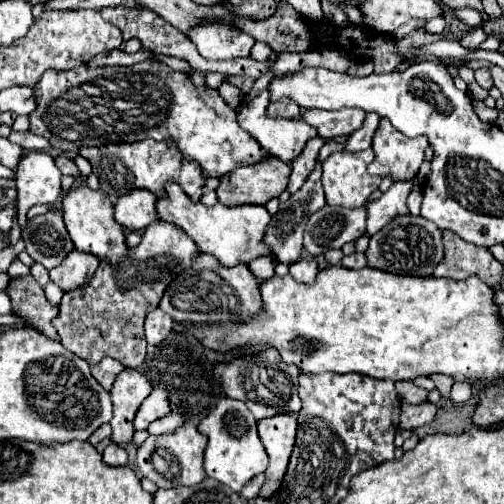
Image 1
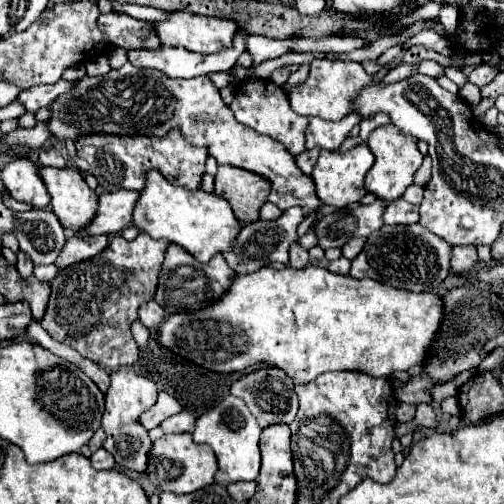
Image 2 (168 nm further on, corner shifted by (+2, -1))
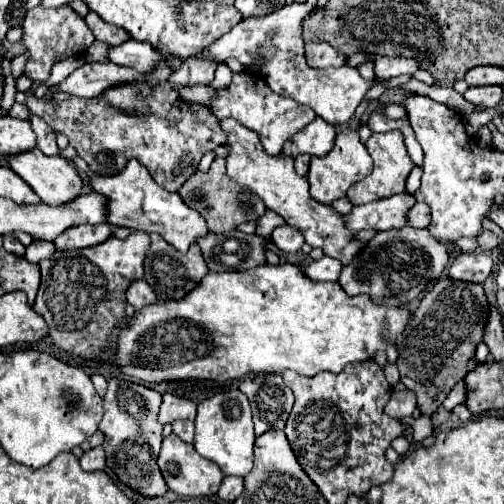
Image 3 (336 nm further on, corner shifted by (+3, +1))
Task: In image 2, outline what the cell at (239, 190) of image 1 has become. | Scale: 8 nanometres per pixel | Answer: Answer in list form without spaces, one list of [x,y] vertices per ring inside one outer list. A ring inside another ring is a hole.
[[[219,166],[213,194],[225,198],[237,220],[241,220],[241,226],[245,226],[259,220],[259,208],[265,204],[269,188],[271,186],[263,176],[235,166]]]

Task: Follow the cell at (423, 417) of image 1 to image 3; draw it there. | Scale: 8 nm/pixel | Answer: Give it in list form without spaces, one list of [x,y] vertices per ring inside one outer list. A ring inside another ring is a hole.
[[[394,390],[392,392],[392,398],[390,402],[386,404],[384,412],[396,420],[402,420],[402,418],[408,418],[416,412],[418,404],[416,404],[416,396],[414,392],[410,390]]]

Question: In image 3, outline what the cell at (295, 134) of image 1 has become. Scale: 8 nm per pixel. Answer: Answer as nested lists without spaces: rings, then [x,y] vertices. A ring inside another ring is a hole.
[[[238,72],[232,78],[232,84],[218,90],[216,100],[212,102],[212,114],[216,118],[236,118],[240,124],[246,128],[258,132],[262,146],[268,154],[280,154],[284,148],[284,142],[290,140],[296,132],[300,132],[306,124],[310,124],[316,114],[312,108],[298,104],[292,98],[276,96],[266,84],[266,80],[260,74],[250,74],[250,72]]]

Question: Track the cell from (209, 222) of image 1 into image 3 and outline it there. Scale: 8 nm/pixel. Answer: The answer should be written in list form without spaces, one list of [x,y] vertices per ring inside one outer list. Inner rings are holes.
[[[130,160],[124,172],[120,172],[120,176],[92,176],[90,186],[94,192],[108,196],[110,200],[108,222],[114,226],[156,232],[180,252],[188,252],[190,244],[194,244],[200,236],[208,234],[204,216],[198,210],[190,208],[182,200],[182,196],[178,196],[176,192],[168,192],[162,186],[158,186],[152,180],[152,174],[148,172],[148,168],[140,166],[138,160]]]

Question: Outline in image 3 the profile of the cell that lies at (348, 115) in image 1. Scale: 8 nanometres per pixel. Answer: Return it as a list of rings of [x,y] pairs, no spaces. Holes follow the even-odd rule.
[[[314,118],[304,130],[300,130],[288,144],[284,144],[284,152],[288,156],[298,156],[298,154],[310,154],[310,156],[326,156],[336,142],[338,130],[336,126],[324,122],[322,118]]]

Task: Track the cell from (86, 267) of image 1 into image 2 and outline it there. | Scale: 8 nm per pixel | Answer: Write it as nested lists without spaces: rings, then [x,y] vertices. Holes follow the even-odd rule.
[[[101,234],[101,236],[83,236],[83,238],[71,236],[71,238],[65,242],[61,254],[57,256],[55,266],[57,266],[57,268],[65,268],[65,266],[71,266],[71,264],[75,264],[75,262],[87,260],[87,258],[99,254],[107,244],[109,244],[109,240],[107,240],[107,236],[103,236],[103,234]]]

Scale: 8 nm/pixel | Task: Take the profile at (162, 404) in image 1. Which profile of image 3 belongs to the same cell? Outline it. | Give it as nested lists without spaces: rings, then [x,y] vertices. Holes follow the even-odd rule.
[[[170,392],[164,394],[164,400],[162,400],[162,406],[160,406],[160,414],[158,414],[158,422],[160,424],[170,424],[178,418],[188,418],[188,420],[194,420],[196,416],[196,404],[188,398],[180,398],[180,396],[174,396]]]

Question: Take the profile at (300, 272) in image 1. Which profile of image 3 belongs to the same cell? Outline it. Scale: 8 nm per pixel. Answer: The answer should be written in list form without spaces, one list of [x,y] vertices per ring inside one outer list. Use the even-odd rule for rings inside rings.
[[[280,226],[272,232],[272,242],[286,254],[296,254],[302,250],[304,238],[300,236],[300,232],[292,226]]]

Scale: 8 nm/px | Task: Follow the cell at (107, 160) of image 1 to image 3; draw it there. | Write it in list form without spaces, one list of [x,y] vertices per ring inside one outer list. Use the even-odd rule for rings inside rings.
[[[18,92],[15,102],[26,104],[30,112],[38,114],[46,120],[54,130],[68,136],[70,146],[74,146],[90,166],[90,170],[98,176],[116,176],[120,174],[128,160],[136,158],[144,164],[152,178],[166,188],[168,192],[176,192],[194,172],[200,158],[224,144],[224,132],[220,132],[220,122],[206,106],[182,102],[176,108],[182,108],[182,122],[168,118],[160,120],[158,116],[140,116],[140,120],[132,120],[132,116],[116,116],[112,108],[104,108],[98,98],[76,98],[76,96],[58,96],[54,94],[58,106],[48,104],[36,96],[28,96],[26,92]]]

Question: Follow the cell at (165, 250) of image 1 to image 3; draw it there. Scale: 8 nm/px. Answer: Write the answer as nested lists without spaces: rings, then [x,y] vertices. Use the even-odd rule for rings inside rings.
[[[132,232],[126,240],[118,240],[116,236],[110,236],[106,242],[82,248],[82,250],[64,250],[50,258],[40,262],[42,270],[42,284],[34,302],[34,310],[40,312],[40,316],[48,324],[48,338],[62,348],[64,352],[78,356],[78,358],[98,358],[104,350],[108,350],[110,338],[114,330],[118,330],[126,322],[126,290],[134,280],[144,278],[144,258],[150,246],[150,234],[148,232]]]

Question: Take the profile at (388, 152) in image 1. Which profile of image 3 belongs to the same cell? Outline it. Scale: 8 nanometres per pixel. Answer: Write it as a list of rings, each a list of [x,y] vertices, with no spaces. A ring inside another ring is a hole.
[[[390,130],[384,134],[372,134],[366,142],[366,148],[374,160],[374,170],[360,182],[356,182],[350,190],[348,190],[348,198],[354,204],[366,204],[378,198],[388,198],[394,194],[402,194],[404,186],[406,186],[406,178],[414,168],[412,158],[406,152],[406,144],[404,144],[404,136],[400,134],[400,130]]]

